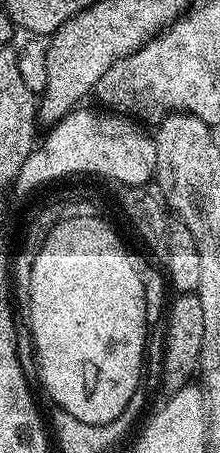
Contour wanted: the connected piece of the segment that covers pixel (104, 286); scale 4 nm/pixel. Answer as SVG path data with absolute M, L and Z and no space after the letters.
M71 220L64 222L61 228L52 231L52 240L41 252L36 261L36 275L34 283L30 286L30 292L26 296L28 302L28 320L32 323L32 336L30 342L38 350L35 362L44 364L44 385L43 391L48 391L48 396L57 404L61 413L68 413L74 418L82 419L83 422L96 423L98 420L113 421L118 411L118 406L123 406L127 396L132 396L134 386L134 373L140 368L140 339L142 338L142 317L150 310L150 304L144 297L144 280L136 269L130 253L124 249L120 241L117 229L113 225L103 228L96 220L80 221Z

